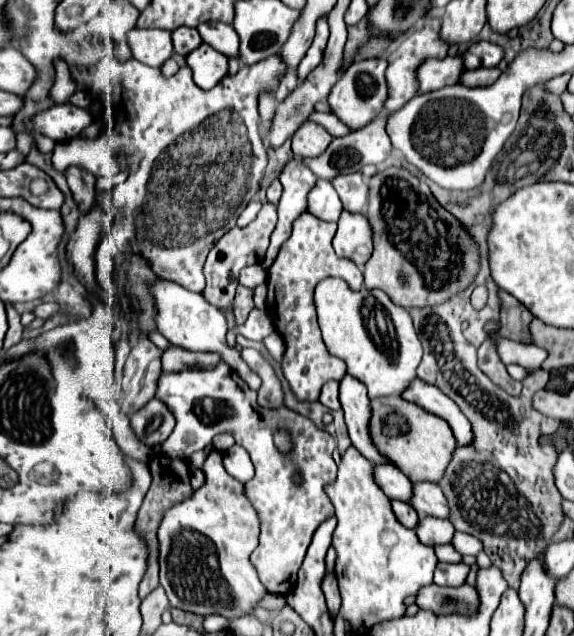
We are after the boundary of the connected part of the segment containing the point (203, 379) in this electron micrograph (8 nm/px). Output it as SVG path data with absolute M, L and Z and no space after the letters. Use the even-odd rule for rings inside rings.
M221 362L213 370L185 370L185 372L177 372L177 374L163 372L163 376L159 378L159 388L157 388L155 396L159 400L163 400L177 418L177 426L175 426L173 434L161 444L163 454L167 454L171 458L187 460L195 450L211 444L213 436L221 434L221 432L233 434L235 442L249 452L253 466L255 466L255 476L253 476L253 480L249 480L245 484L245 496L257 510L257 516L261 522L259 546L251 554L251 564L257 568L259 578L265 584L267 592L275 592L275 594L283 594L283 596L289 594L297 582L297 570L303 562L303 556L307 552L313 532L317 530L317 526L323 520L331 518L333 510L335 510L329 496L323 492L323 486L333 482L337 476L337 464L333 460L333 450L337 446L335 438L325 428L317 428L309 418L293 412L287 406L267 410L267 418L265 418L259 412L257 392L253 392L245 384L245 380L241 380L237 376L237 372L233 372L233 368L229 368L225 362ZM277 428L285 428L285 432L289 432L289 438L293 440L293 452L289 452L289 456L281 456L281 452L277 452L277 446L273 444L273 432L277 432ZM293 468L301 468L301 484L293 484Z

